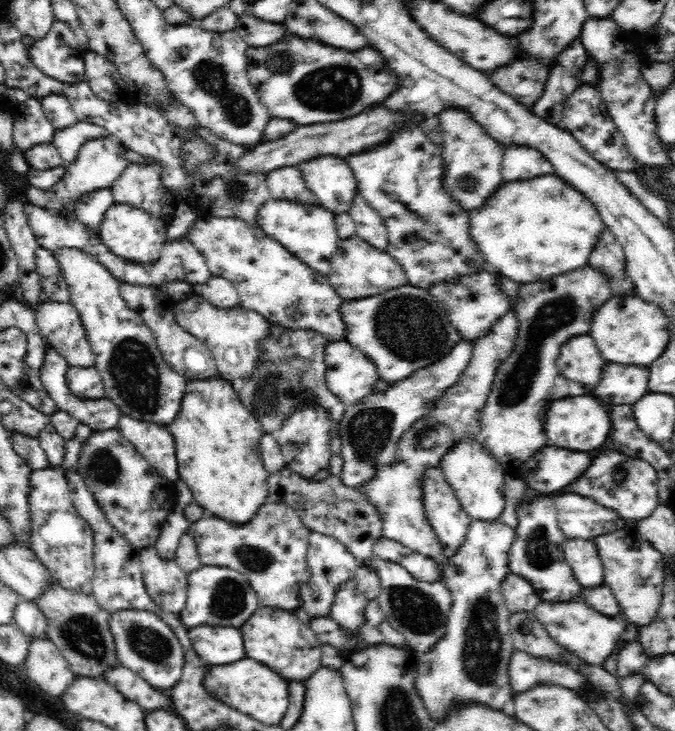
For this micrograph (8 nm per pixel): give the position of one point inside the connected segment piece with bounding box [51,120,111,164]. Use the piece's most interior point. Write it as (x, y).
(69, 141)

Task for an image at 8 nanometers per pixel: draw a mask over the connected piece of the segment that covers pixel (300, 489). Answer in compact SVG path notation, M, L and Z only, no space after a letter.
M286 466L268 477L267 500L291 506L306 528L335 538L360 561L374 556L374 541L383 536L381 514L370 504L368 497L362 493L362 488L348 487L338 476L331 475L326 480L313 482Z

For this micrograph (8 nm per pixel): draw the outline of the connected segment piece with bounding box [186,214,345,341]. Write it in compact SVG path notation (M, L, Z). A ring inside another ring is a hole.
M203 214L190 226L186 238L204 255L212 274L225 276L236 284L242 307L254 310L270 323L287 329L313 330L322 334L327 341L344 339L345 324L342 321L340 306L345 300L332 287L329 277L305 265L280 242L266 235L259 226L250 226L238 218Z

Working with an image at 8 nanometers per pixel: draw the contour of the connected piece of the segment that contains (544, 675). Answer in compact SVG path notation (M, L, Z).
M518 649L512 652L512 658L508 662L508 677L514 696L530 690L537 684L550 683L567 689L576 689L585 687L586 681L586 675L572 669L568 663L533 657Z

